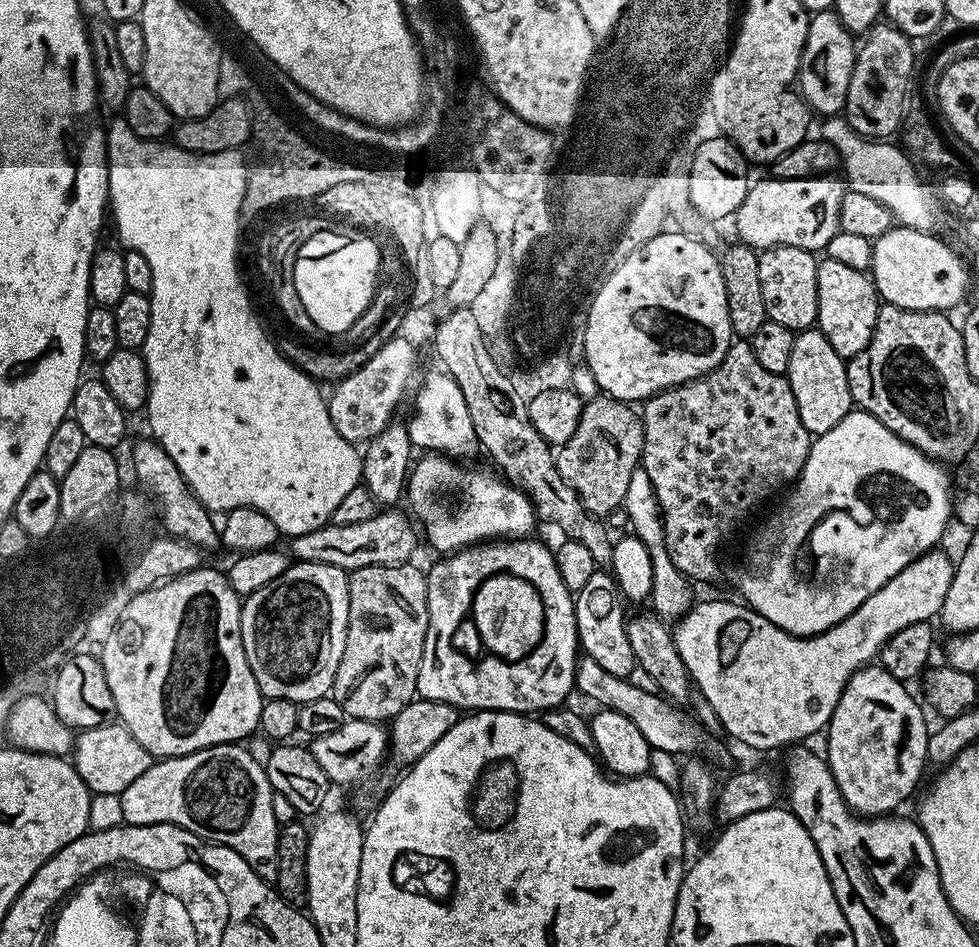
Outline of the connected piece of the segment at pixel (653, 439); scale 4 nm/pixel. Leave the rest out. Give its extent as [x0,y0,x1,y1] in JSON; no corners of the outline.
[640,338,813,582]

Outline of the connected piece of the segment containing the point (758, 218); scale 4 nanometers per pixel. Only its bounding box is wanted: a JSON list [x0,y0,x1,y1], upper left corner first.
[734,175,846,254]

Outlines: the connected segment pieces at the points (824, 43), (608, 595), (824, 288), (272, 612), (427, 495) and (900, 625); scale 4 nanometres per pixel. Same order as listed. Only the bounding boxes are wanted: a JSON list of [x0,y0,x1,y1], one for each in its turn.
[[798,11,858,117],[574,570,637,677],[818,258,881,356],[240,562,349,705],[406,454,538,554],[674,550,954,752]]

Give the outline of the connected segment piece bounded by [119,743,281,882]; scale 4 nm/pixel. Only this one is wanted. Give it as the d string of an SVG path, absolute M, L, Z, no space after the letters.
M239 743L215 744L185 756L157 759L119 797L122 802L124 824L173 824L194 833L210 844L221 844L234 850L253 868L262 870L265 880L276 878L276 851L281 825L274 818L273 790L263 763L260 764Z

